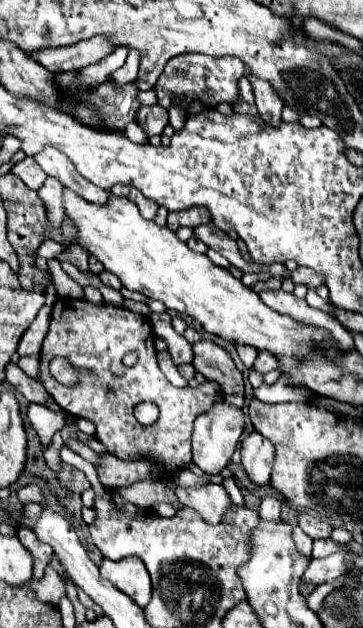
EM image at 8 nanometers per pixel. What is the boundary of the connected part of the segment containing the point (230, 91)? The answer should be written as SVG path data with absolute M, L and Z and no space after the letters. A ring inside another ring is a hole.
M181 54L167 62L163 74L159 76L157 84L153 86L157 94L157 104L169 110L171 104L179 106L183 112L187 112L187 106L191 102L203 102L207 110L219 106L219 104L235 104L239 100L239 88L237 82L243 76L245 66L237 58L209 58L205 54Z

